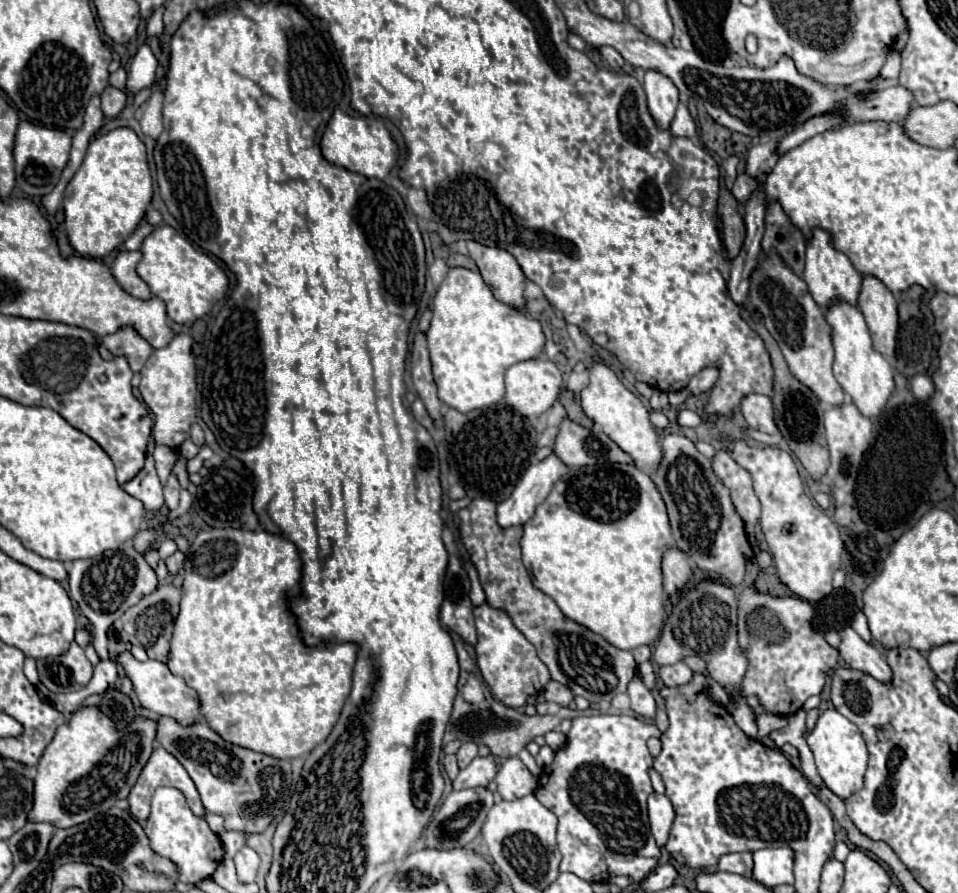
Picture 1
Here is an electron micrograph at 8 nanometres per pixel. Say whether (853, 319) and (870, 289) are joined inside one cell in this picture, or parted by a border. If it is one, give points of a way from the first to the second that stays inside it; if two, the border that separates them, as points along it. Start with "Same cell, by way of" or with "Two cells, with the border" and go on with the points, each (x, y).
Two cells, with the border (857, 306), (867, 322), (873, 347), (888, 358), (888, 360), (893, 361)

